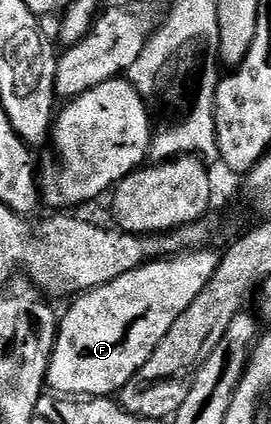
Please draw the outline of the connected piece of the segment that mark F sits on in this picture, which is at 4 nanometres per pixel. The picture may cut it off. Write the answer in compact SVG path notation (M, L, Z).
M214 250L184 252L180 256L172 256L165 260L155 260L141 264L128 274L120 274L112 282L81 293L61 317L58 325L58 337L54 343L54 353L50 355L50 369L46 375L47 385L55 393L75 398L110 398L121 393L123 386L152 358L152 350L160 346L160 338L172 330L172 322L192 306L196 294L208 286L212 274L216 270L220 256Z

